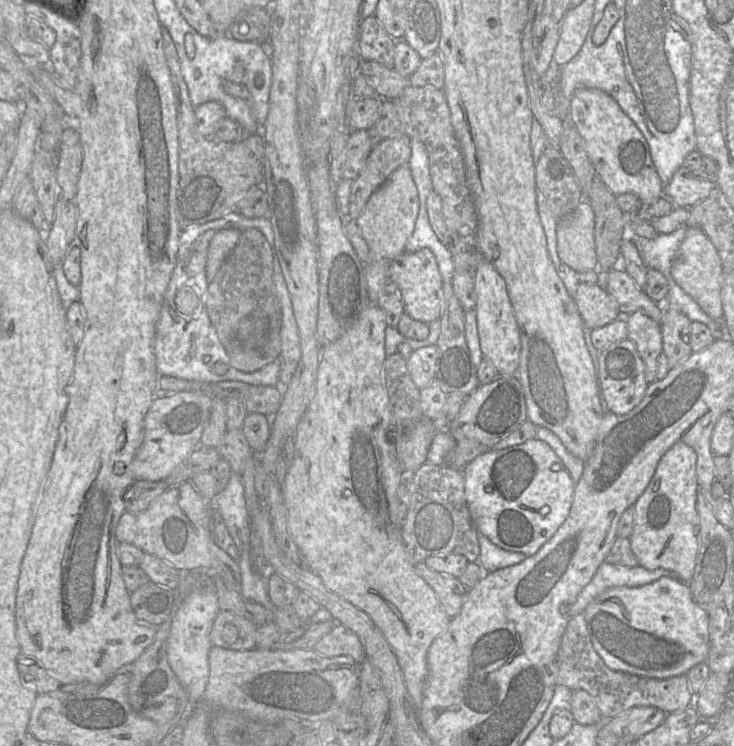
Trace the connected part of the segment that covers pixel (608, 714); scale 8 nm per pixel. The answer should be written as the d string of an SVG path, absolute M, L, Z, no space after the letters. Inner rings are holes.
M585 613L569 617L557 654L557 685L570 690L582 689L595 701L603 719L612 719L636 707L651 706L667 714L692 707L694 693L686 675L667 679L637 676L607 667L594 649L589 637Z

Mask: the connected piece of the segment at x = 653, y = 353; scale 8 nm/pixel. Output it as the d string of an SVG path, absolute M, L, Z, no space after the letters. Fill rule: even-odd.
M642 312L623 316L627 322L628 338L631 340L645 364L645 378L648 383L661 380L669 371L663 355L660 323Z

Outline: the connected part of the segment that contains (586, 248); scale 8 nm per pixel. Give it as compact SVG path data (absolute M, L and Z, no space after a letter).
M583 200L570 214L559 219L556 237L560 260L579 273L598 269L594 233L594 211Z

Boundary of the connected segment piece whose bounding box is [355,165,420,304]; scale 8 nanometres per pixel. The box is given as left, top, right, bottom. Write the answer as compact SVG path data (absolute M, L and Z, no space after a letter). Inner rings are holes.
M402 165L373 193L355 221L369 248L365 274L371 304L377 304L386 283L390 281L389 268L405 251L406 242L414 231L419 210L419 193L411 170L408 165Z

